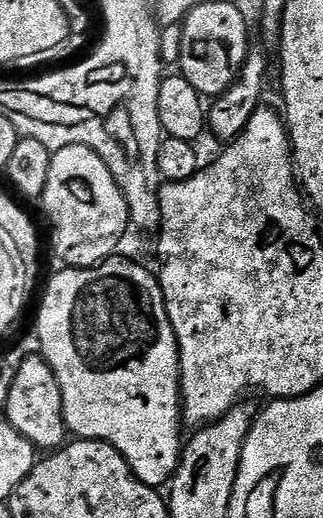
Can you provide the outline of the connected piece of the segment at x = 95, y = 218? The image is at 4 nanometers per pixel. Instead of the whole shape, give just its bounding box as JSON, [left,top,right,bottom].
[40,145,131,269]

